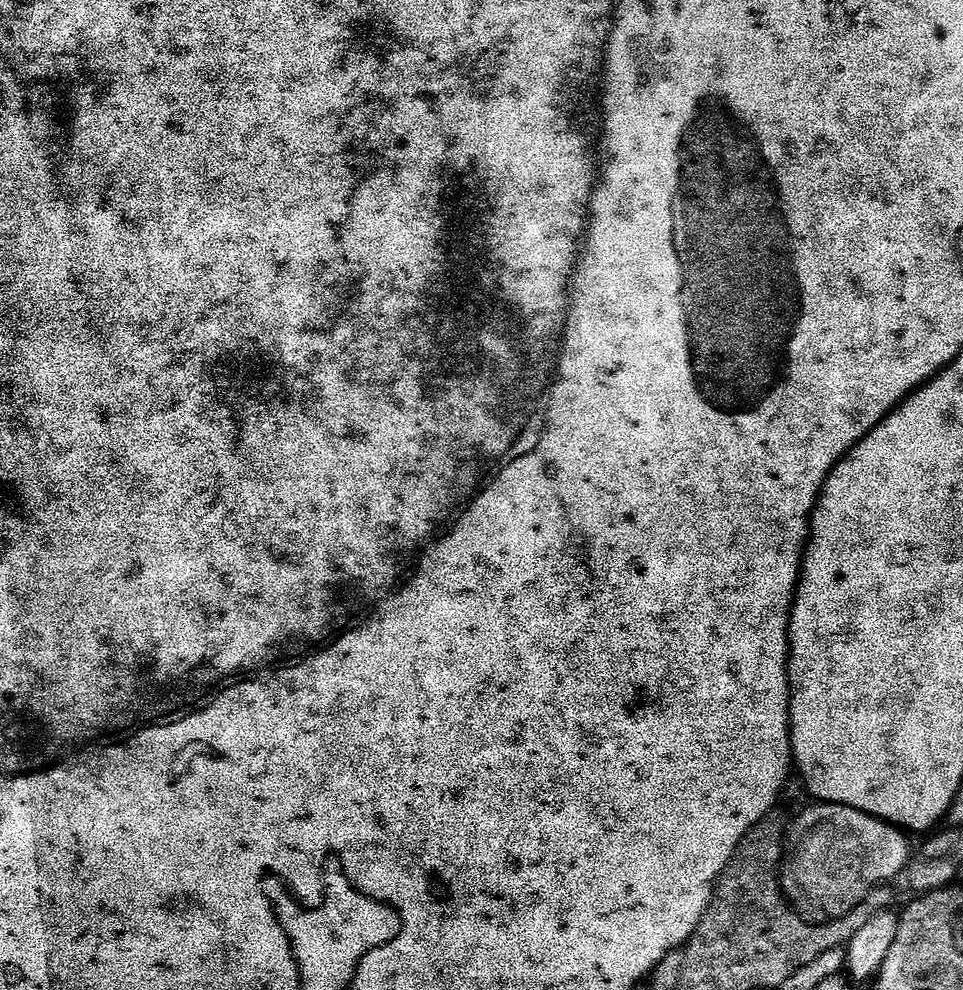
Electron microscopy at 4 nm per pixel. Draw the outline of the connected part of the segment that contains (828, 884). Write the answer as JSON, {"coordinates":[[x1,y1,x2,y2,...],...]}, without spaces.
{"coordinates":[[816,802,792,824,786,836,784,863,780,869,780,886,793,910,811,924,828,924,853,912,876,888,887,885,907,869,910,859,909,837,895,824,888,824,865,812,841,804]]}

